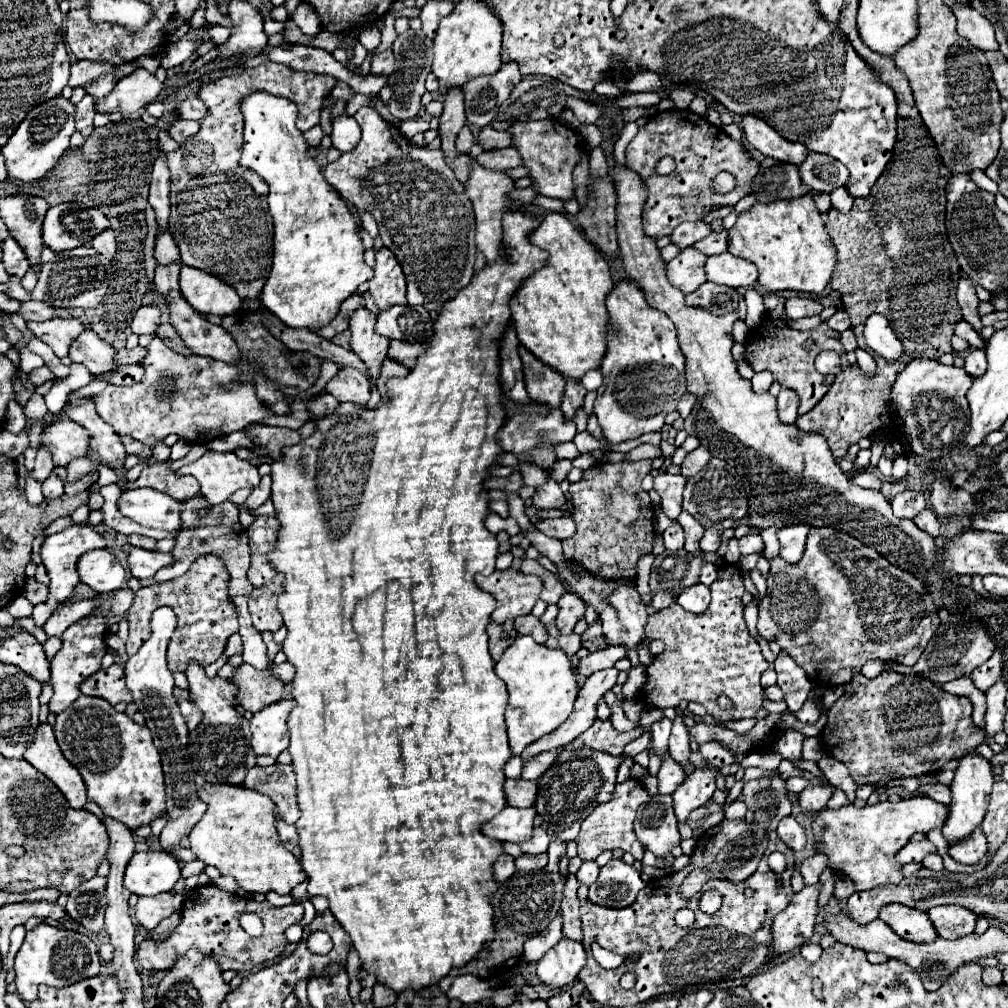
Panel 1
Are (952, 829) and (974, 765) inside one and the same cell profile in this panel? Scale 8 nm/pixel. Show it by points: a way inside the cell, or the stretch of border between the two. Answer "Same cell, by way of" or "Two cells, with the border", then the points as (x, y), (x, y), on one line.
Same cell, by way of (970, 800)

